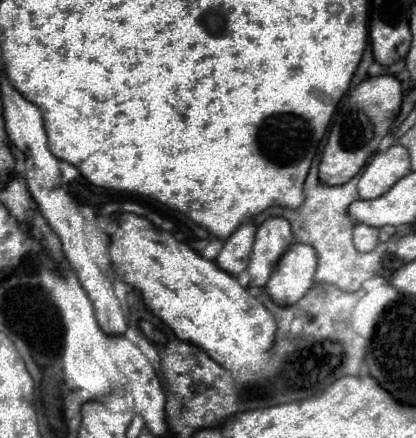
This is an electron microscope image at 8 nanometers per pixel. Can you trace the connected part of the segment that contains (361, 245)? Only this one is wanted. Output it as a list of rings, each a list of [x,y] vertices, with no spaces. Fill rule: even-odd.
[[[366,224],[354,226],[354,246],[358,252],[370,252],[378,244],[378,230]]]

